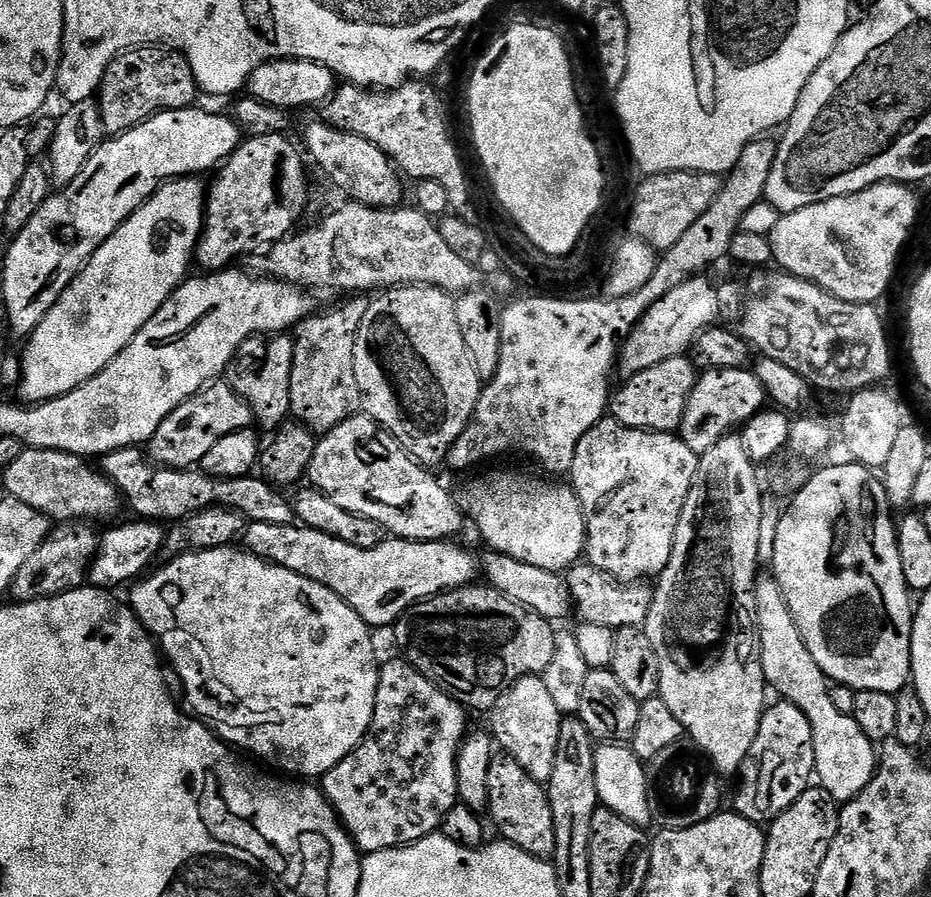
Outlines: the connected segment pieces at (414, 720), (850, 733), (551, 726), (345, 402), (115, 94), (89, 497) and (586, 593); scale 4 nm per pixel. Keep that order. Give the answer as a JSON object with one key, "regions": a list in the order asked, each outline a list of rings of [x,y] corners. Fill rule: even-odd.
{"regions":[[[[403,658],[384,660],[380,666],[378,694],[374,702],[374,718],[364,740],[334,770],[322,777],[324,797],[332,804],[336,816],[344,823],[361,853],[399,848],[439,833],[442,818],[458,803],[456,791],[456,759],[460,745],[470,731],[469,709],[450,693],[439,688]]],[[[760,574],[756,577],[756,625],[760,635],[760,661],[764,682],[777,692],[781,701],[798,706],[812,730],[814,746],[815,777],[838,804],[845,804],[856,797],[873,778],[878,767],[878,752],[875,743],[862,733],[856,719],[836,709],[830,694],[832,688],[824,672],[814,662],[814,654],[806,650],[802,634],[790,614],[786,594],[778,586],[776,577]]],[[[543,675],[523,676],[518,682],[511,684],[500,695],[496,705],[490,709],[490,716],[492,716],[490,735],[498,745],[499,751],[503,755],[514,758],[514,762],[518,762],[518,766],[522,766],[522,770],[526,770],[530,778],[547,782],[550,774],[554,774],[554,756],[558,754],[558,730],[562,713],[558,710],[558,706],[554,706],[554,697],[551,696],[548,681]]],[[[352,294],[345,304],[329,312],[317,311],[301,320],[294,329],[294,366],[290,374],[291,415],[317,434],[334,430],[361,411],[358,378],[354,378],[354,342],[362,318],[366,318],[370,300],[364,294]]],[[[163,46],[130,48],[110,62],[100,83],[98,103],[104,131],[108,134],[129,132],[160,112],[193,107],[197,103],[196,96],[198,89],[194,70],[190,70],[186,57]]],[[[25,448],[10,466],[3,469],[4,492],[34,506],[49,521],[86,520],[97,522],[115,514],[122,508],[122,497],[119,490],[108,481],[103,472],[92,468],[83,456],[75,456],[62,450],[38,450]]],[[[577,562],[567,569],[566,579],[572,595],[572,606],[581,624],[611,628],[643,628],[650,614],[653,589],[647,583],[623,584],[593,564]]]]}

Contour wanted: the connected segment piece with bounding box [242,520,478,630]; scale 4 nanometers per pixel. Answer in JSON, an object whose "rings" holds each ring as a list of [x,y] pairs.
{"rings":[[[251,521],[242,537],[242,544],[247,551],[258,558],[269,560],[271,564],[282,566],[294,574],[302,574],[302,578],[310,578],[322,586],[326,586],[346,606],[350,606],[366,621],[369,629],[384,628],[395,625],[396,621],[415,604],[429,600],[440,592],[449,592],[451,588],[467,588],[478,576],[478,560],[456,542],[442,540],[401,540],[386,538],[378,546],[363,548],[350,546],[350,542],[342,542],[342,538],[330,538],[330,534],[322,534],[322,530],[306,528],[299,523],[275,524],[274,522]]]}

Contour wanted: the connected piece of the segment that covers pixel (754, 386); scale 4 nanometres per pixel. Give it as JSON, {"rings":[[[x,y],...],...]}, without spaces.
{"rings":[[[739,368],[738,370],[704,370],[699,373],[694,390],[686,402],[686,414],[682,414],[682,422],[678,429],[678,435],[681,440],[694,450],[696,456],[703,456],[706,450],[718,446],[718,442],[723,436],[729,435],[733,430],[739,429],[747,424],[750,418],[761,412],[765,407],[766,397],[762,382],[756,376],[755,371],[748,368]]]}

